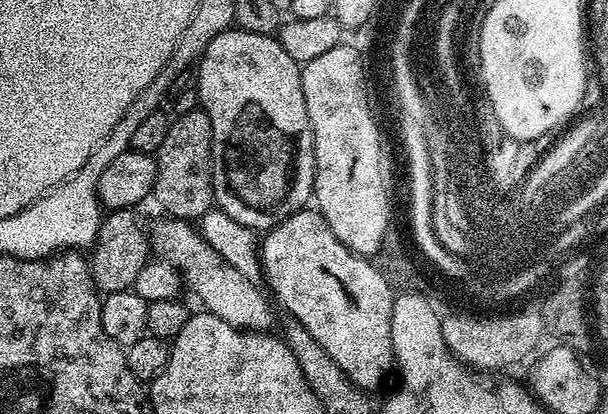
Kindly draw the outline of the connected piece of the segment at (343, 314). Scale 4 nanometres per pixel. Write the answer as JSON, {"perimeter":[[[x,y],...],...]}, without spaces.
{"perimeter":[[[316,210],[291,214],[264,236],[259,244],[261,271],[264,283],[269,283],[272,299],[278,305],[281,303],[288,315],[299,321],[311,338],[335,358],[335,366],[347,374],[353,385],[373,394],[395,372],[391,342],[395,292],[385,280],[384,271],[343,246]]]}

